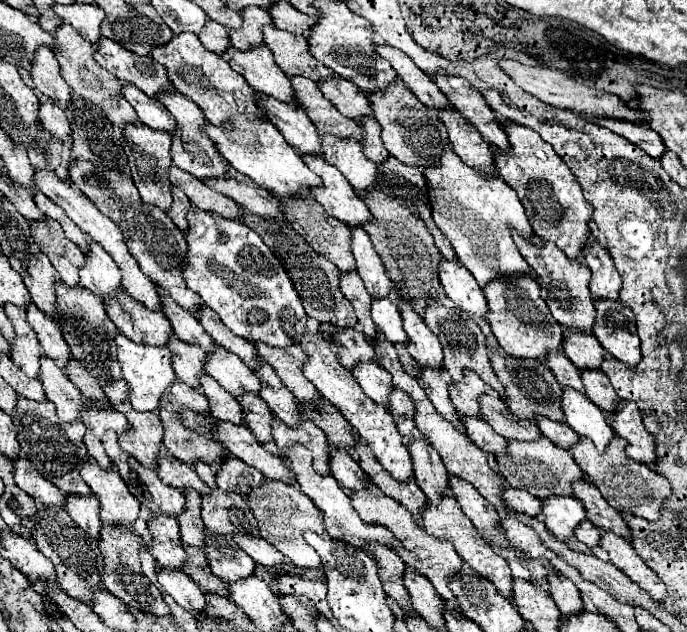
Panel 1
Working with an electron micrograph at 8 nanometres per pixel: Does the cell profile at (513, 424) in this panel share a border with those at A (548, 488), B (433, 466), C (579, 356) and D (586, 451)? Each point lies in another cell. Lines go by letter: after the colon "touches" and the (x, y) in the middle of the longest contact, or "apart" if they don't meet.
A: touches (524, 440)
B: apart
C: apart
D: apart

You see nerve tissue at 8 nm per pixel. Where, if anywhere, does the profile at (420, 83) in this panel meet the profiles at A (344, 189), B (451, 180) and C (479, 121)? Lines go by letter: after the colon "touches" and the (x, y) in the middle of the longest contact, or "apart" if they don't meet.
A: apart
B: apart
C: touches (441, 91)

